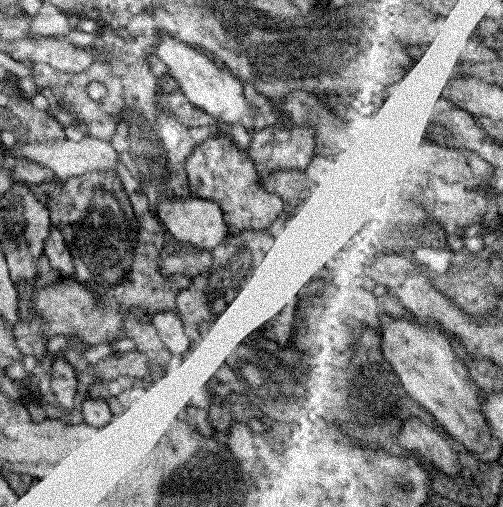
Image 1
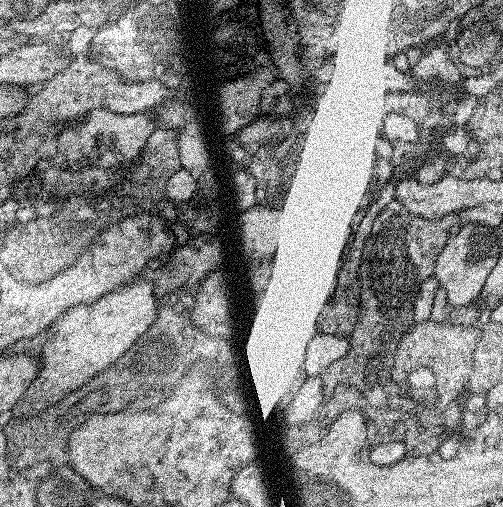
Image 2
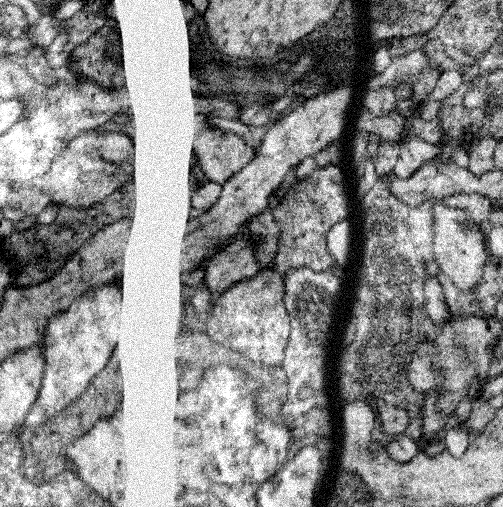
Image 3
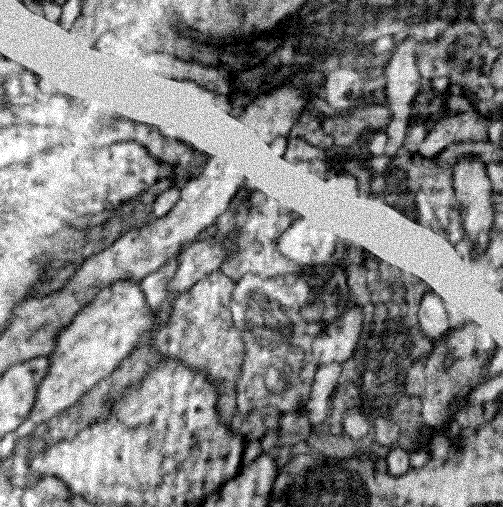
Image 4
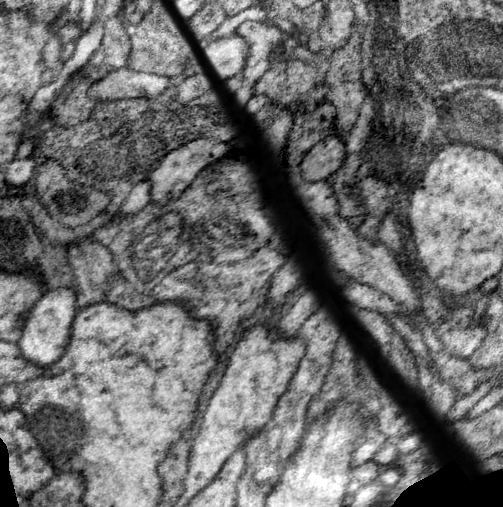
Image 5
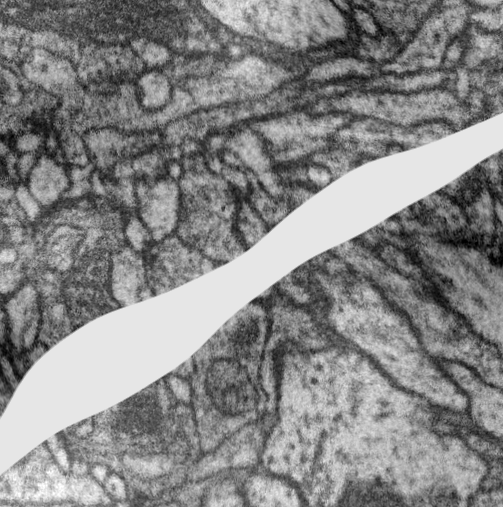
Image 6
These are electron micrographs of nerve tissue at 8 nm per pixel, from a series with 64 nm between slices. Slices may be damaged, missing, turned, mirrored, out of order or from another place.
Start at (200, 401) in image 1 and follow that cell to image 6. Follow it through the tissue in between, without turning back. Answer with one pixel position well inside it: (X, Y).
(179, 389)

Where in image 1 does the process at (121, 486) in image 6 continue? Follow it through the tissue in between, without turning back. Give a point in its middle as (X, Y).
(96, 414)

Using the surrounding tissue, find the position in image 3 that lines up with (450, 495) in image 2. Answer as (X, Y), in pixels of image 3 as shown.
(459, 488)

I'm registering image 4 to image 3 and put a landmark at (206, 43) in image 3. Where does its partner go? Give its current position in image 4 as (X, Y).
(181, 10)

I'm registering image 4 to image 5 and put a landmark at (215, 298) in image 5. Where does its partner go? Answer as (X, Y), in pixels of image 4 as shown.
(210, 335)

